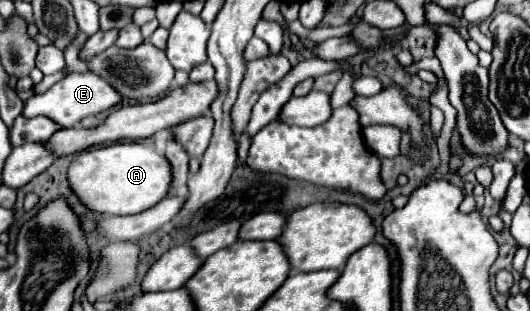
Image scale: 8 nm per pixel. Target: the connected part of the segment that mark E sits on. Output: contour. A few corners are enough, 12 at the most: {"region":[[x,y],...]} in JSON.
{"region":[[93,72],[67,74],[25,102],[23,116],[69,128],[121,96]]}

